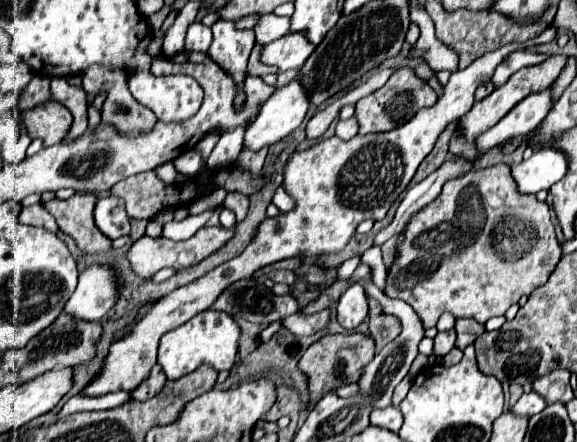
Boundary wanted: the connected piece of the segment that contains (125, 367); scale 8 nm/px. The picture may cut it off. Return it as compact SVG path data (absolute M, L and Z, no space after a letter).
M546 28L540 36L524 42L524 44L508 44L494 52L484 54L482 58L474 60L468 68L458 70L450 76L450 82L444 86L444 96L438 98L438 102L432 108L420 110L410 122L402 124L400 128L394 128L390 132L376 132L366 136L354 136L352 140L340 140L338 136L326 138L306 150L292 152L286 166L284 166L284 188L294 198L296 206L294 210L280 212L276 218L266 218L258 224L256 234L252 242L244 248L244 252L202 278L176 288L168 296L164 296L154 310L150 310L138 326L128 334L126 338L114 342L108 348L108 354L104 358L102 370L86 384L86 388L80 392L82 396L104 396L110 392L132 392L136 390L148 376L150 370L156 364L156 350L158 340L162 334L182 326L188 322L194 314L206 310L220 290L230 286L232 282L240 278L252 278L252 274L268 264L274 264L284 258L318 258L326 254L340 252L350 238L354 236L358 224L362 220L382 220L394 200L400 196L400 192L406 190L410 184L416 168L420 162L430 154L434 148L436 138L440 132L450 124L452 120L462 118L474 104L474 90L482 84L486 84L496 66L510 54L528 46L546 44L556 38L556 28Z

